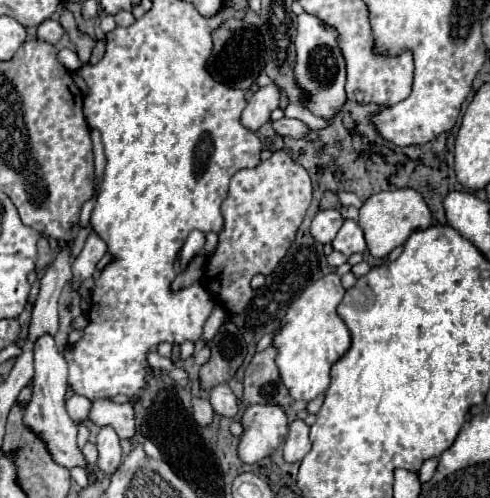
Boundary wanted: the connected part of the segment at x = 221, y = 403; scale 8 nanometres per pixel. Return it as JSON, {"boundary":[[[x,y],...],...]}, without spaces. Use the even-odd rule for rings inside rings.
{"boundary":[[[220,384],[210,390],[210,404],[216,414],[226,418],[234,418],[238,412],[238,398],[228,384]]]}

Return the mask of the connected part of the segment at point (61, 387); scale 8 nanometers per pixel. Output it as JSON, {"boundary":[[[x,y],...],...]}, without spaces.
{"boundary":[[[42,336],[36,340],[34,370],[36,370],[34,380],[32,380],[34,394],[26,408],[26,416],[24,416],[26,426],[30,426],[46,442],[54,462],[58,462],[60,466],[66,466],[66,468],[82,466],[88,472],[88,478],[94,482],[96,474],[90,470],[90,464],[86,462],[82,450],[76,444],[76,424],[72,422],[72,418],[68,416],[68,412],[64,408],[64,394],[66,394],[66,384],[68,384],[68,362],[64,360],[62,352],[56,348],[52,336]]]}

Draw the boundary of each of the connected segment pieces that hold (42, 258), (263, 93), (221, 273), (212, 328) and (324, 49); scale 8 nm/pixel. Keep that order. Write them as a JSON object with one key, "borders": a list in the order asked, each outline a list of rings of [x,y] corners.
{"borders":[[[[42,236],[38,240],[38,260],[36,260],[36,272],[44,270],[48,264],[52,262],[52,252],[50,252],[50,244],[48,240]]],[[[268,84],[264,88],[260,88],[248,102],[248,106],[242,112],[242,124],[244,128],[256,132],[262,124],[266,124],[270,120],[270,112],[274,108],[278,108],[278,86],[276,84]]],[[[278,150],[256,168],[238,170],[230,180],[230,194],[222,204],[224,228],[218,234],[216,252],[206,260],[202,286],[230,314],[242,314],[252,300],[250,280],[256,274],[270,276],[288,248],[312,202],[312,180],[304,166]]],[[[216,306],[216,308],[212,310],[212,314],[210,314],[210,318],[208,318],[206,324],[204,324],[204,334],[202,334],[202,338],[204,338],[204,340],[210,340],[210,338],[218,332],[218,328],[222,326],[224,318],[226,318],[224,310],[222,310],[220,306]]],[[[302,12],[298,16],[298,34],[296,34],[296,80],[300,86],[310,92],[310,106],[308,110],[320,118],[334,116],[344,100],[344,84],[346,84],[346,62],[342,50],[338,46],[338,32],[336,28],[324,24],[320,18]]]]}

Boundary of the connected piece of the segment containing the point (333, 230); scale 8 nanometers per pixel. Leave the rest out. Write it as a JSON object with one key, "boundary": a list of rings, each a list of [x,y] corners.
{"boundary":[[[320,210],[316,214],[316,218],[312,220],[310,234],[316,238],[316,242],[330,244],[336,238],[342,222],[344,222],[344,218],[340,216],[338,210]]]}

